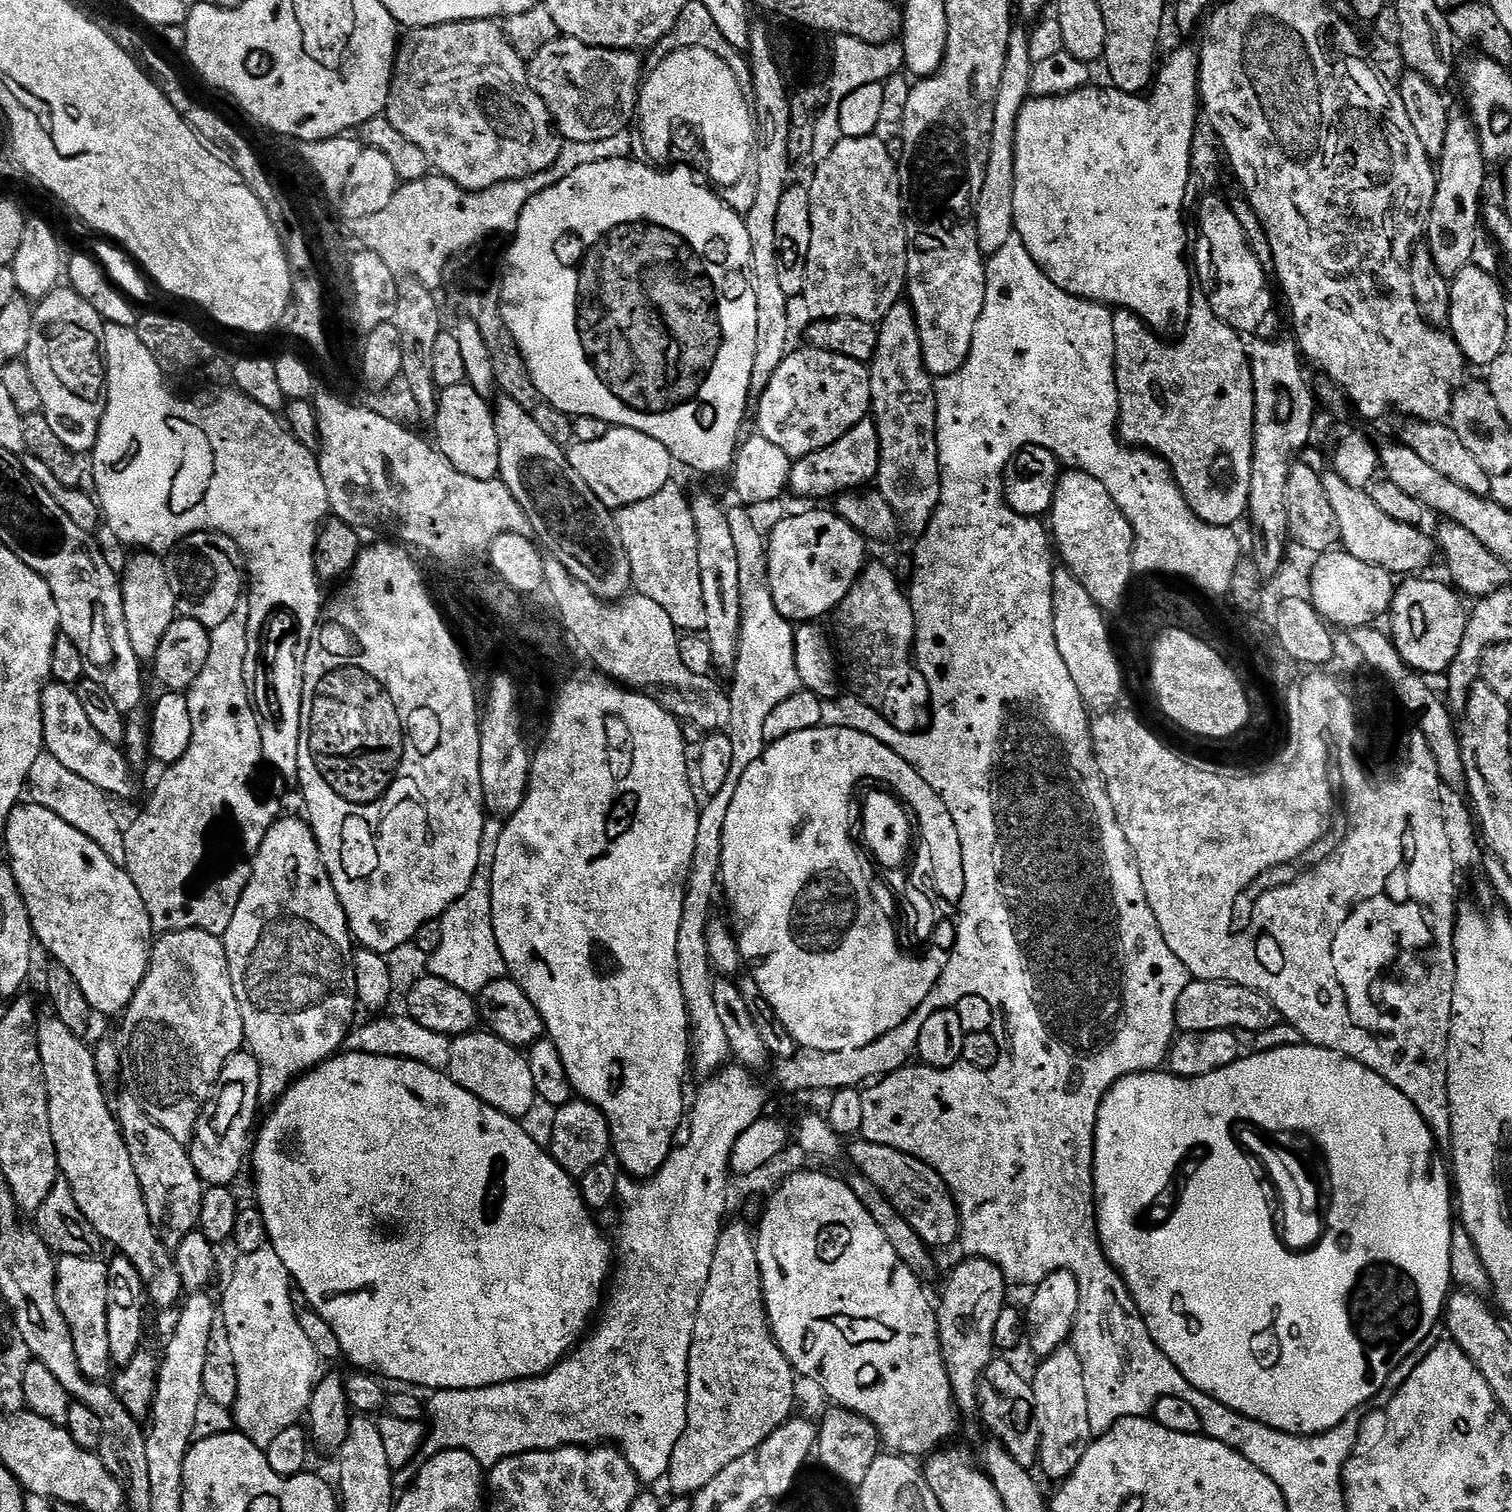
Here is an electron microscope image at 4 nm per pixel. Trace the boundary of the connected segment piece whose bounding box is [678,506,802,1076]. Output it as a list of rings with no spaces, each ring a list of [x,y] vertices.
[[[735,506],[727,509],[730,534],[738,549],[738,590],[740,591],[740,645],[736,671],[730,677],[732,688],[728,692],[730,702],[730,722],[726,735],[734,742],[734,766],[730,766],[730,778],[726,786],[718,790],[700,809],[698,822],[698,842],[694,842],[692,868],[688,871],[688,882],[684,890],[682,906],[682,926],[678,930],[678,972],[682,984],[682,994],[686,1000],[690,1052],[693,1069],[702,1076],[710,1076],[720,1069],[731,1057],[728,1036],[718,1018],[714,1003],[714,970],[709,962],[706,934],[708,922],[713,915],[712,899],[718,896],[721,883],[722,830],[726,826],[726,810],[734,802],[734,790],[742,782],[742,774],[763,754],[766,744],[764,727],[766,718],[774,706],[786,702],[802,685],[796,669],[794,642],[796,628],[793,621],[778,614],[768,581],[768,542],[758,532],[750,518],[747,507]]]

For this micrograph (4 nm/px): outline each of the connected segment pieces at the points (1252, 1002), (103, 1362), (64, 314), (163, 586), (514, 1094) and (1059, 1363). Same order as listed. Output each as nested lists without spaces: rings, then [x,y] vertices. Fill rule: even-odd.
[[[1189,979],[1182,998],[1176,1007],[1176,1027],[1180,1032],[1201,1032],[1202,1030],[1235,1030],[1237,1033],[1257,1034],[1281,1023],[1280,1013],[1268,997],[1246,986],[1227,984],[1225,980]]]
[[[59,1257],[56,1266],[58,1306],[70,1326],[70,1334],[74,1338],[74,1354],[78,1356],[78,1366],[82,1366],[82,1374],[86,1374],[88,1380],[101,1382],[107,1381],[114,1372],[110,1358],[110,1334],[106,1330],[107,1289],[108,1265],[103,1259]]]
[[[57,286],[49,296],[35,305],[30,326],[30,342],[26,346],[22,360],[34,378],[42,415],[50,422],[50,430],[58,434],[62,446],[77,454],[91,453],[96,446],[98,430],[104,417],[106,399],[106,361],[104,358],[104,319],[70,286]]]
[[[136,550],[125,559],[119,577],[126,630],[130,630],[130,646],[134,646],[134,654],[140,661],[155,661],[162,634],[170,630],[172,621],[178,616],[174,590],[170,590],[167,563],[155,552]]]
[[[473,1030],[452,1040],[450,1066],[446,1075],[462,1090],[470,1090],[474,1098],[494,1106],[507,1116],[524,1116],[538,1099],[534,1090],[534,1078],[530,1074],[527,1055],[521,1049],[510,1046],[491,1031]]]
[[[1065,1346],[1054,1350],[1054,1354],[1043,1357],[1039,1361],[1036,1373],[1030,1376],[1030,1383],[1034,1390],[1034,1418],[1038,1422],[1040,1435],[1039,1467],[1055,1482],[1063,1482],[1076,1469],[1078,1462],[1086,1454],[1094,1439],[1090,1430],[1090,1402],[1086,1402],[1086,1378],[1082,1374],[1082,1358],[1078,1358],[1075,1347]]]

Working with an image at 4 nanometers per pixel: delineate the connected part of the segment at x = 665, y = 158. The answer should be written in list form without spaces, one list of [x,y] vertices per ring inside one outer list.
[[[706,48],[682,49],[667,56],[640,85],[638,125],[644,152],[649,156],[647,159],[656,166],[700,164],[701,170],[708,172],[709,181],[724,180],[724,184],[728,184],[728,180],[736,180],[736,176],[744,172],[744,164],[748,164],[748,148],[758,148],[754,108],[746,95],[745,85],[743,88],[737,77],[732,66]]]

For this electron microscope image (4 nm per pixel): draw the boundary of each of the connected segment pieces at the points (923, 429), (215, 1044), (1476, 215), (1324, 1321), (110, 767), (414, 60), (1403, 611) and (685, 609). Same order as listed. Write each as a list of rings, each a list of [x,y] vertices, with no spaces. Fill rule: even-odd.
[[[901,302],[894,305],[890,314],[886,314],[886,318],[878,325],[878,350],[870,362],[870,394],[872,395],[870,412],[876,422],[878,442],[880,443],[880,465],[874,481],[875,487],[882,494],[882,498],[886,498],[886,502],[890,502],[890,506],[896,511],[896,518],[900,521],[901,529],[905,533],[908,531],[913,538],[919,538],[928,529],[928,524],[932,521],[932,515],[936,513],[936,507],[940,501],[940,459],[938,458],[938,442],[936,441],[936,386],[932,373],[924,365],[922,342],[916,325],[916,315],[912,313],[911,303]]]
[[[202,928],[161,935],[153,943],[150,966],[146,970],[146,978],[142,978],[134,998],[129,1002],[127,1008],[124,1009],[120,1022],[120,1040],[118,1039],[120,1076],[122,1081],[124,1080],[125,1086],[128,1087],[125,1089],[136,1099],[138,1106],[142,1106],[142,1110],[146,1110],[148,1117],[158,1126],[162,1126],[162,1130],[166,1130],[166,1134],[172,1135],[174,1139],[186,1146],[191,1145],[192,1135],[196,1129],[200,1111],[204,1109],[206,1102],[212,1097],[212,1093],[216,1091],[219,1085],[222,1066],[226,1066],[226,1058],[230,1058],[230,1054],[239,1052],[245,1047],[242,1010],[238,1006],[238,994],[234,994],[234,982],[230,982],[230,966],[226,962],[226,950],[223,939],[210,934]]]
[[[1453,114],[1446,130],[1446,146],[1444,153],[1438,158],[1438,179],[1432,209],[1428,215],[1426,225],[1426,247],[1434,258],[1434,266],[1442,270],[1442,274],[1449,278],[1456,276],[1463,268],[1473,263],[1472,255],[1476,252],[1476,231],[1482,228],[1482,199],[1484,179],[1488,176],[1489,161],[1484,158],[1484,151],[1480,145],[1480,133],[1467,115]]]
[[[1307,1042],[1272,1049],[1269,1052],[1253,1051],[1249,1055],[1241,1055],[1240,1059],[1230,1062],[1230,1066],[1222,1066],[1222,1070],[1214,1070],[1214,1074],[1202,1074],[1198,1078],[1174,1076],[1168,1070],[1130,1074],[1108,1091],[1096,1115],[1096,1162],[1092,1165],[1092,1177],[1096,1183],[1096,1229],[1100,1232],[1100,1245],[1104,1247],[1104,1252],[1118,1275],[1126,1282],[1135,1311],[1144,1317],[1146,1330],[1150,1330],[1150,1338],[1154,1338],[1160,1355],[1174,1362],[1178,1374],[1182,1374],[1182,1378],[1186,1378],[1190,1386],[1214,1397],[1230,1410],[1262,1422],[1274,1430],[1282,1430],[1295,1436],[1317,1436],[1339,1426],[1350,1413],[1360,1412],[1363,1404],[1371,1405],[1386,1386],[1386,1378],[1390,1378],[1390,1374],[1394,1374],[1394,1370],[1407,1356],[1414,1354],[1414,1350],[1424,1348],[1424,1339],[1435,1330],[1436,1323],[1441,1323],[1450,1289],[1454,1284],[1450,1266],[1450,1242],[1454,1227],[1454,1184],[1450,1179],[1449,1169],[1443,1168],[1436,1161],[1436,1139],[1432,1137],[1430,1126],[1426,1126],[1422,1114],[1418,1114],[1414,1102],[1410,1102],[1410,1098],[1406,1098],[1402,1090],[1390,1086],[1390,1082],[1374,1074],[1374,1070],[1354,1062],[1341,1052],[1315,1048]]]
[[[50,682],[44,687],[42,694],[42,734],[44,735],[44,751],[50,753],[66,770],[75,774],[78,780],[90,782],[98,790],[102,790],[105,796],[132,796],[136,792],[136,784],[132,781],[134,770],[128,762],[128,757],[117,745],[106,742],[94,726],[90,726],[90,718],[86,718],[86,710],[82,710],[82,702],[78,702],[78,694],[75,687],[66,684]]]
[[[456,20],[452,24],[439,24],[438,26],[426,26],[425,28],[413,28],[407,33],[408,37],[399,41],[396,50],[396,66],[392,70],[392,85],[388,95],[388,106],[386,115],[390,126],[402,134],[402,138],[410,138],[414,146],[418,146],[428,159],[429,165],[439,175],[445,176],[447,180],[454,181],[458,186],[462,186],[467,192],[481,192],[495,184],[501,184],[507,180],[521,180],[527,176],[538,174],[550,166],[558,158],[558,154],[563,150],[565,141],[562,139],[546,102],[538,98],[538,94],[530,86],[528,81],[528,65],[525,57],[514,50],[514,46],[508,40],[505,29],[499,28],[496,20]]]
[[[1408,578],[1404,585],[1397,587],[1392,594],[1392,606],[1390,609],[1390,617],[1392,616],[1392,628],[1390,627],[1390,635],[1392,645],[1398,650],[1398,654],[1402,654],[1402,658],[1406,661],[1415,672],[1423,674],[1425,677],[1433,678],[1439,674],[1447,673],[1449,666],[1454,662],[1454,658],[1458,654],[1458,646],[1462,646],[1462,638],[1466,634],[1466,604],[1458,595],[1455,587],[1447,588],[1444,584],[1439,584],[1436,580],[1416,580],[1420,578]]]
[[[670,482],[658,494],[625,508],[615,509],[618,534],[630,562],[632,588],[653,602],[658,602],[684,634],[700,634],[706,626],[706,606],[702,578],[698,570],[698,534],[692,508],[684,492]]]

